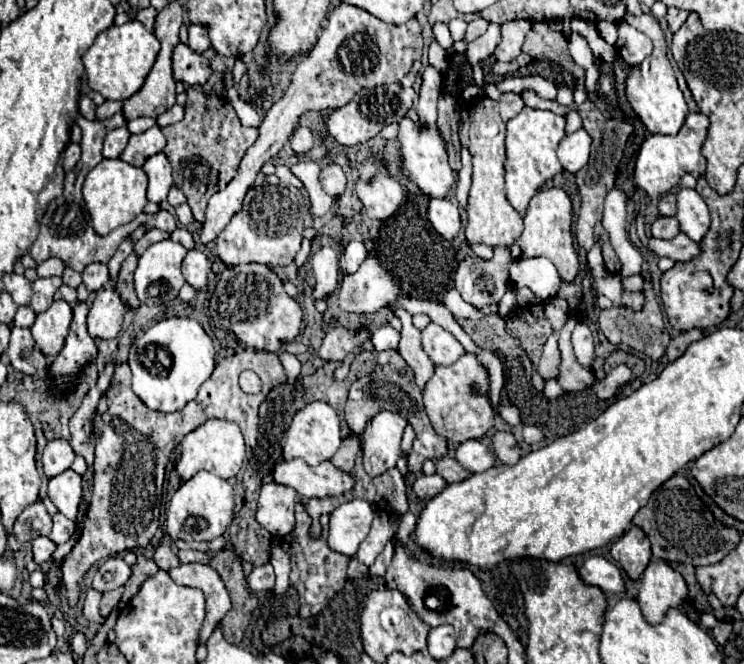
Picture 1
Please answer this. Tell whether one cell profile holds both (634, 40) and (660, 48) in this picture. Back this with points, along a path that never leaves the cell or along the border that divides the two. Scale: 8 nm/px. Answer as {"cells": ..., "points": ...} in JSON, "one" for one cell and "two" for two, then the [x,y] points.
{"cells":"two","points":[[623,20],[644,33],[644,35],[647,35],[653,43],[651,55],[634,69]]}

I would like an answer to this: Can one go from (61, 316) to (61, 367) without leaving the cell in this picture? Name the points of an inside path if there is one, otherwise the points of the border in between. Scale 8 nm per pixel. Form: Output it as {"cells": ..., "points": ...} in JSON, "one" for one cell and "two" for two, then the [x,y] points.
{"cells":"two","points":[[50,359],[56,358],[58,356],[58,353],[60,353],[60,351],[64,348],[65,340],[68,336],[69,328],[73,319],[73,306]]}

